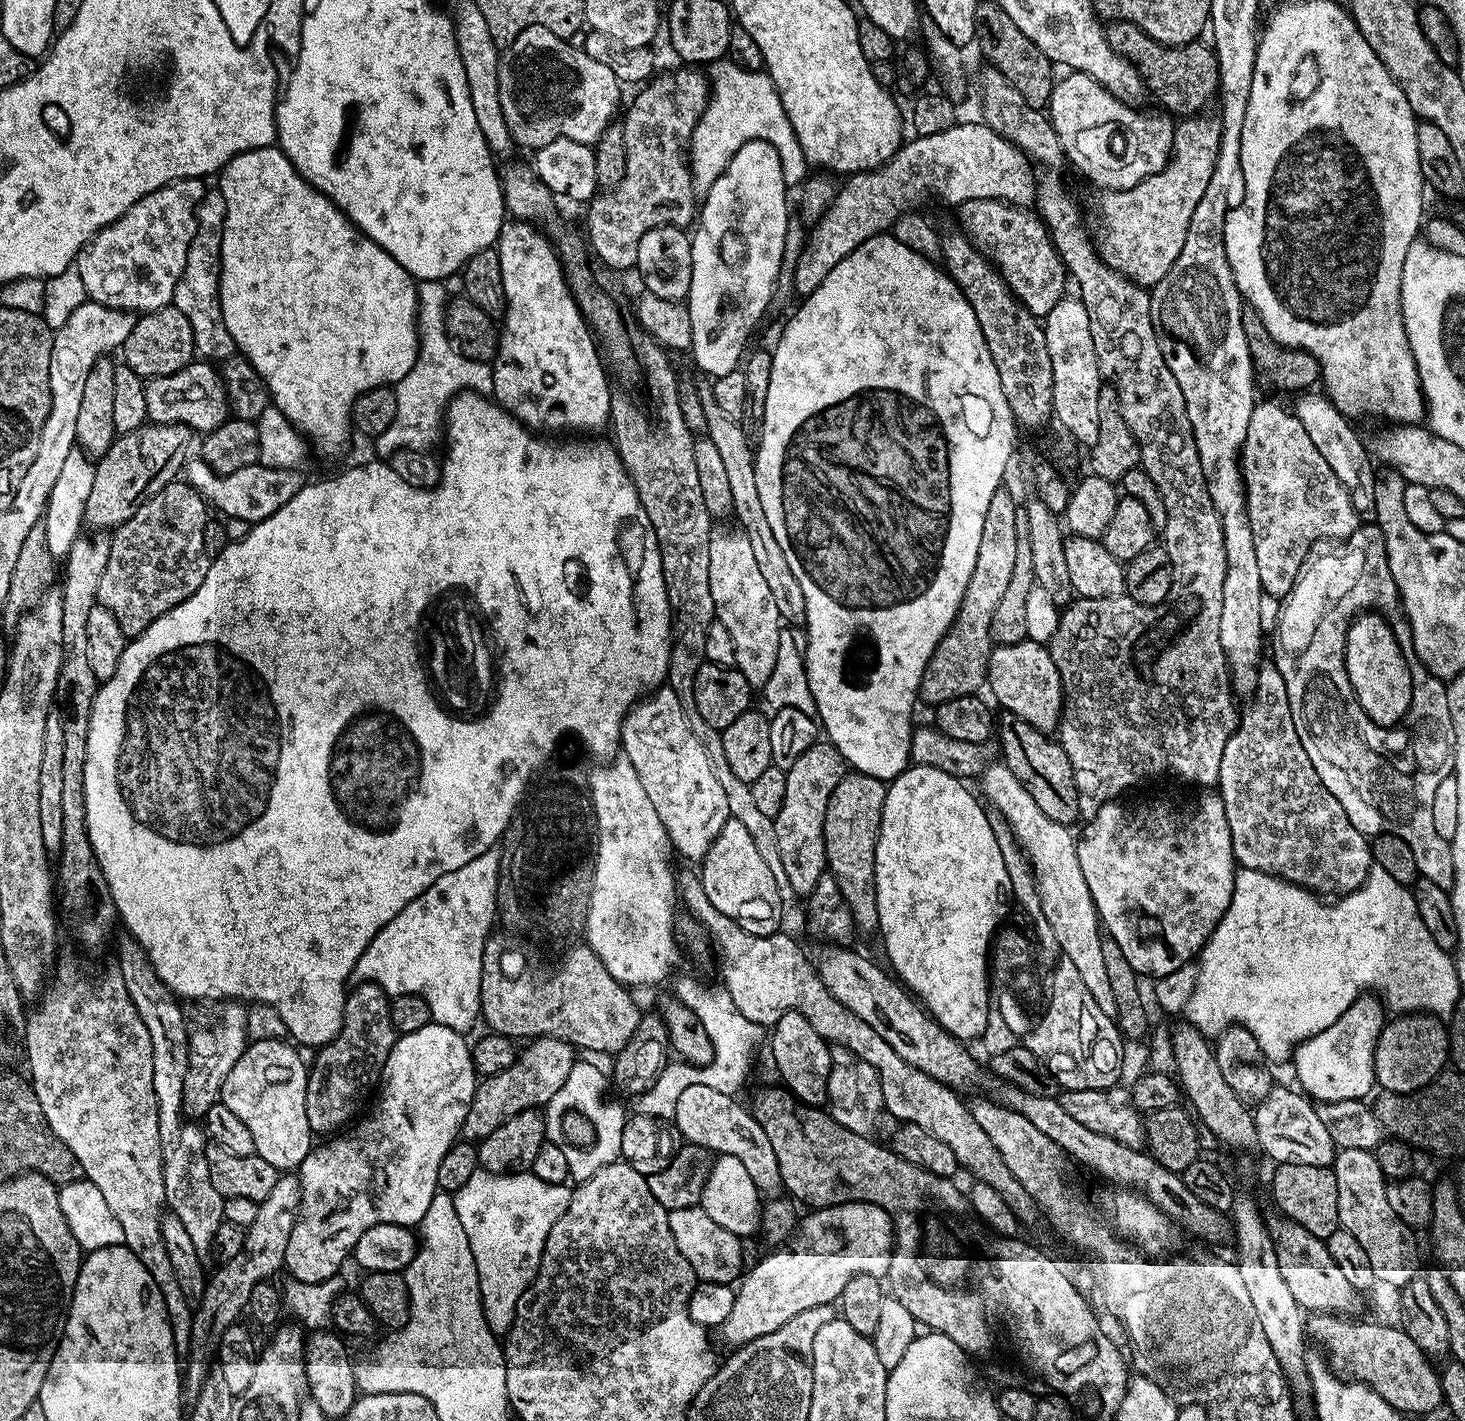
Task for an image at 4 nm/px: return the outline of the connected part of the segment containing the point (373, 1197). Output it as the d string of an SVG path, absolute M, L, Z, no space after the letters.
M435 1022L422 1026L422 1030L414 1030L414 1034L401 1035L390 1050L388 1060L384 1064L382 1087L379 1089L379 1092L381 1091L380 1101L377 1102L372 1116L366 1117L367 1115L365 1115L355 1127L348 1130L353 1130L353 1132L345 1131L343 1134L329 1139L332 1140L329 1144L317 1143L312 1151L309 1152L308 1157L302 1161L298 1169L300 1178L300 1206L296 1225L290 1234L290 1242L286 1246L286 1254L284 1255L284 1268L286 1272L292 1275L291 1279L295 1283L313 1284L314 1282L333 1279L337 1275L335 1272L343 1266L344 1259L347 1258L348 1260L353 1255L353 1248L359 1238L362 1237L362 1234L365 1234L366 1230L370 1230L371 1227L378 1226L379 1224L420 1225L422 1218L426 1214L426 1210L430 1210L430 1202L435 1198L438 1191L436 1187L436 1183L438 1182L438 1166L442 1162L442 1158L446 1158L446 1150L450 1150L450 1146L457 1143L464 1126L464 1119L472 1105L472 1099L476 1096L478 1073L472 1061L472 1050L469 1041L466 1042L464 1040L467 1039L461 1033L450 1030L450 1026L442 1026Z

